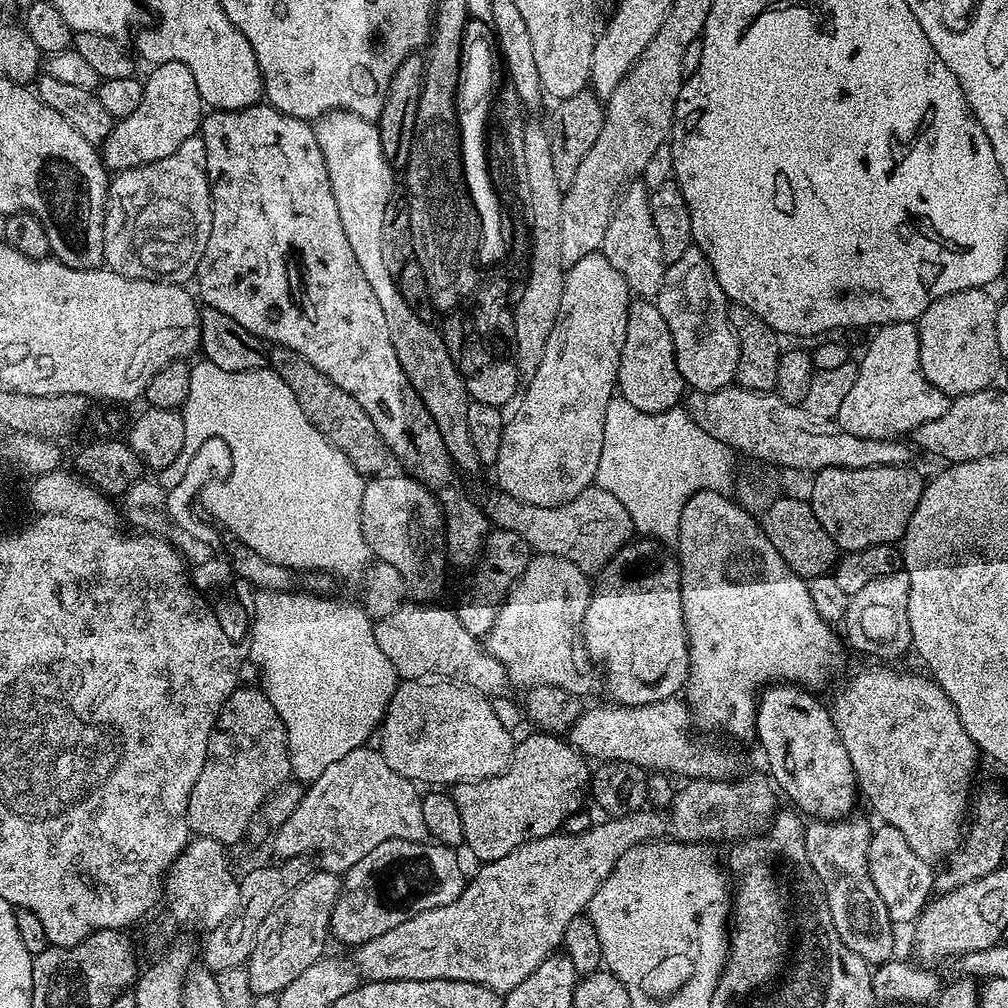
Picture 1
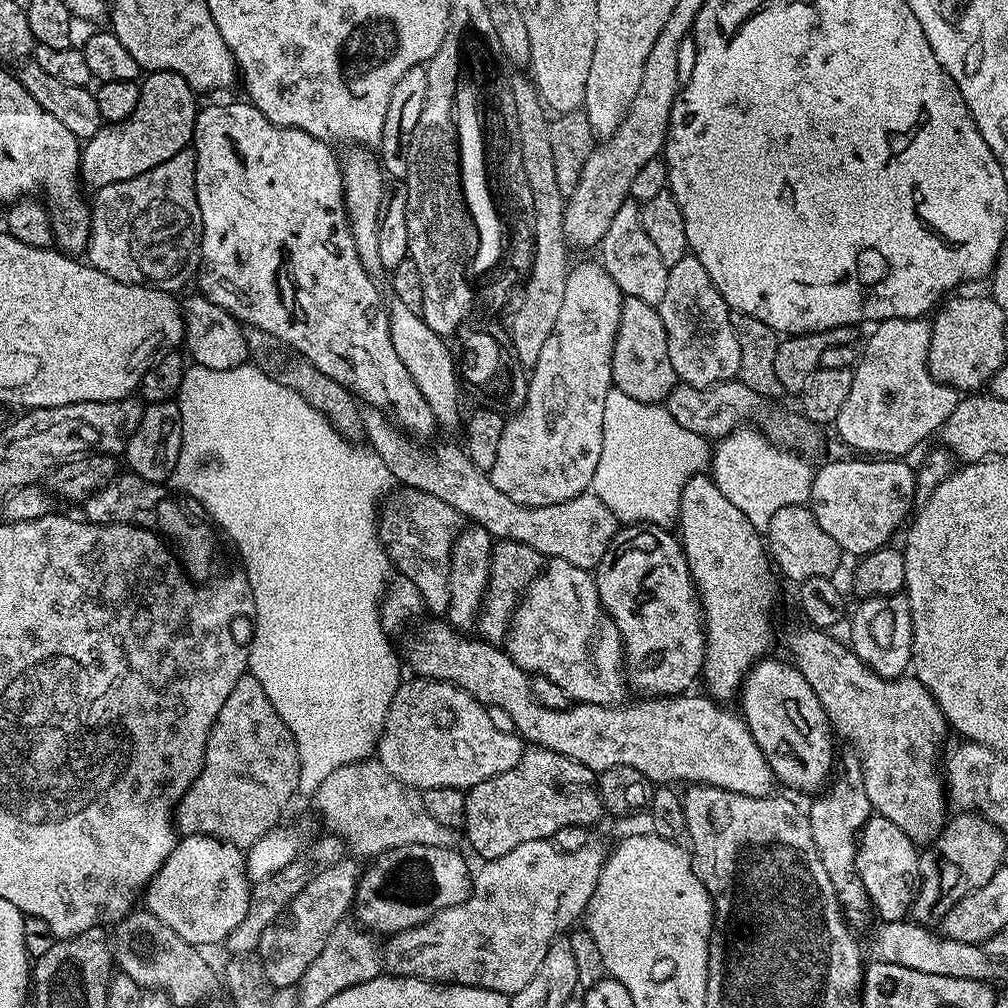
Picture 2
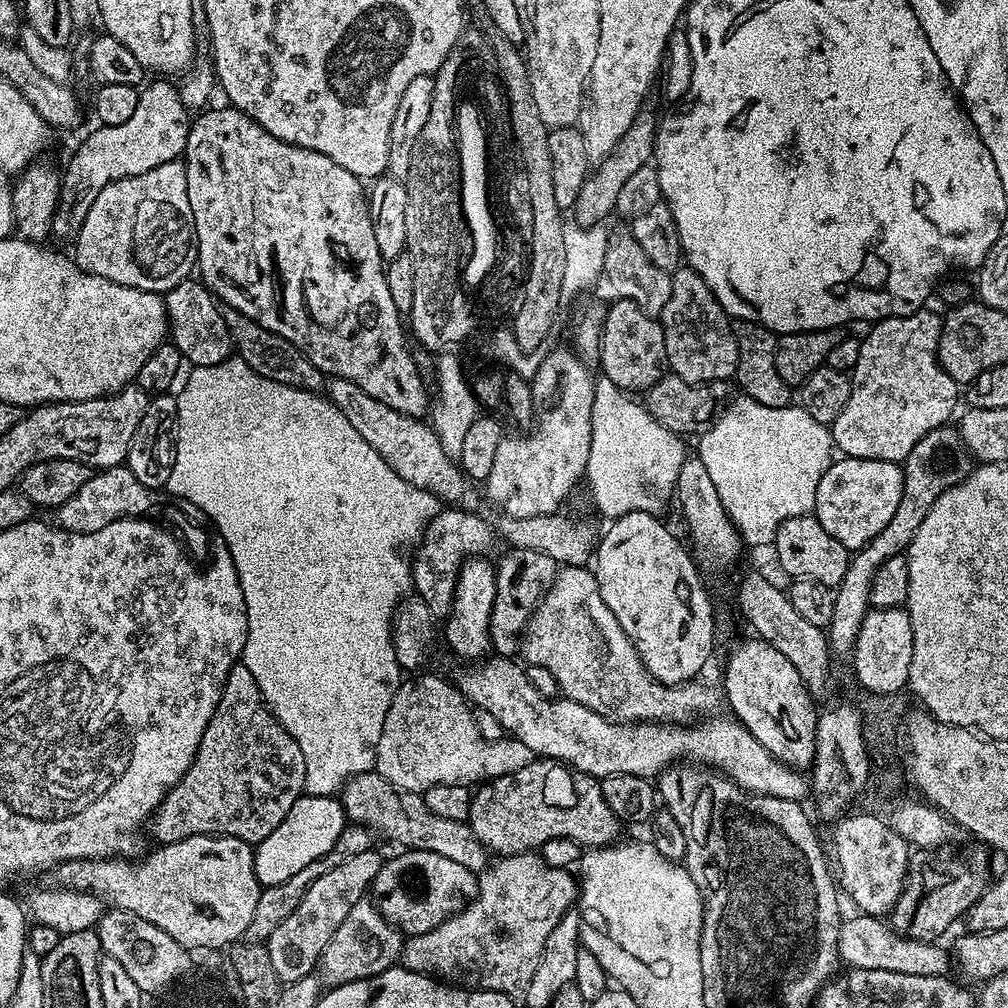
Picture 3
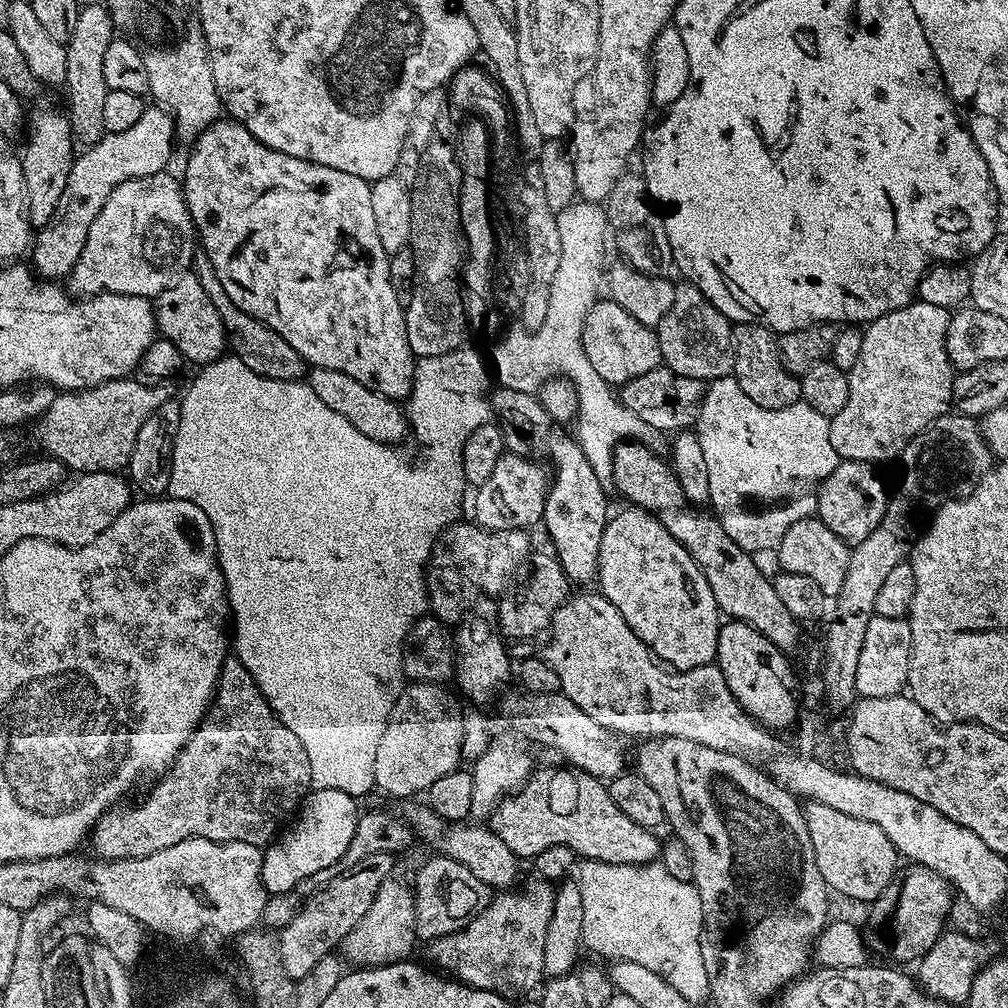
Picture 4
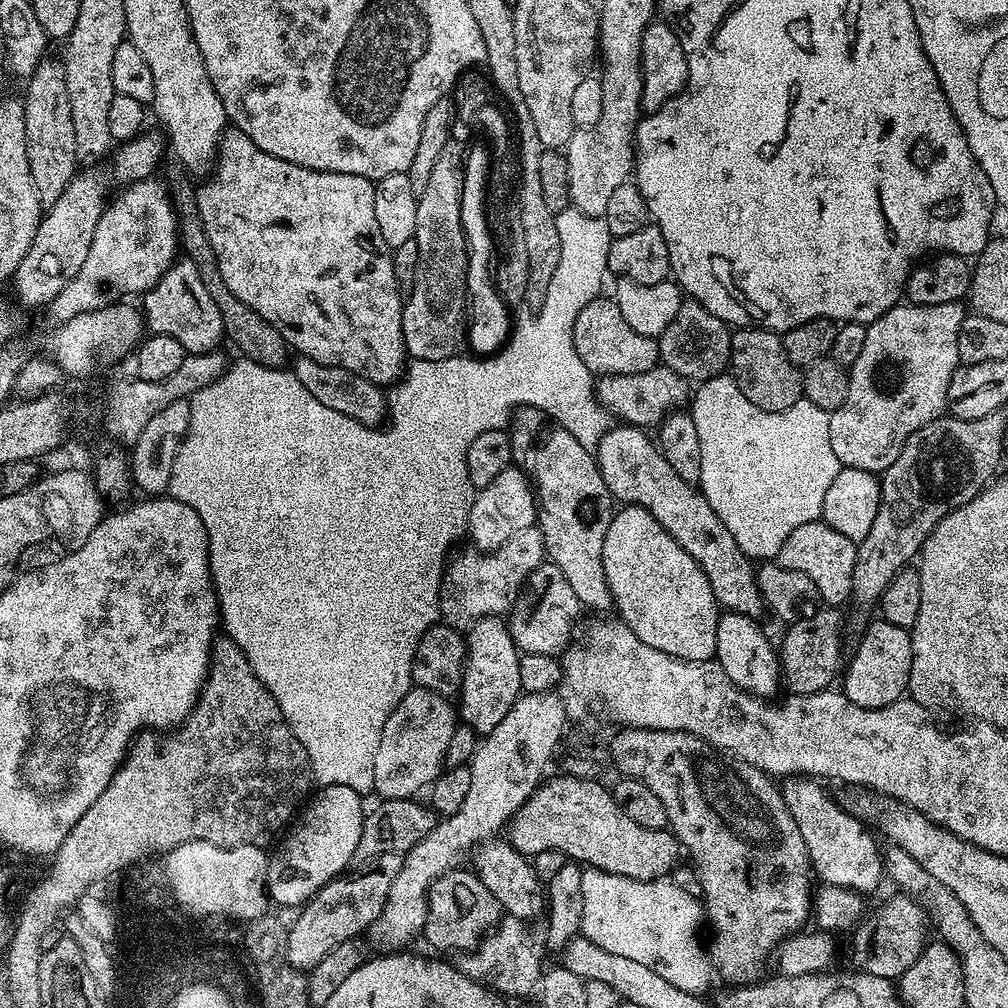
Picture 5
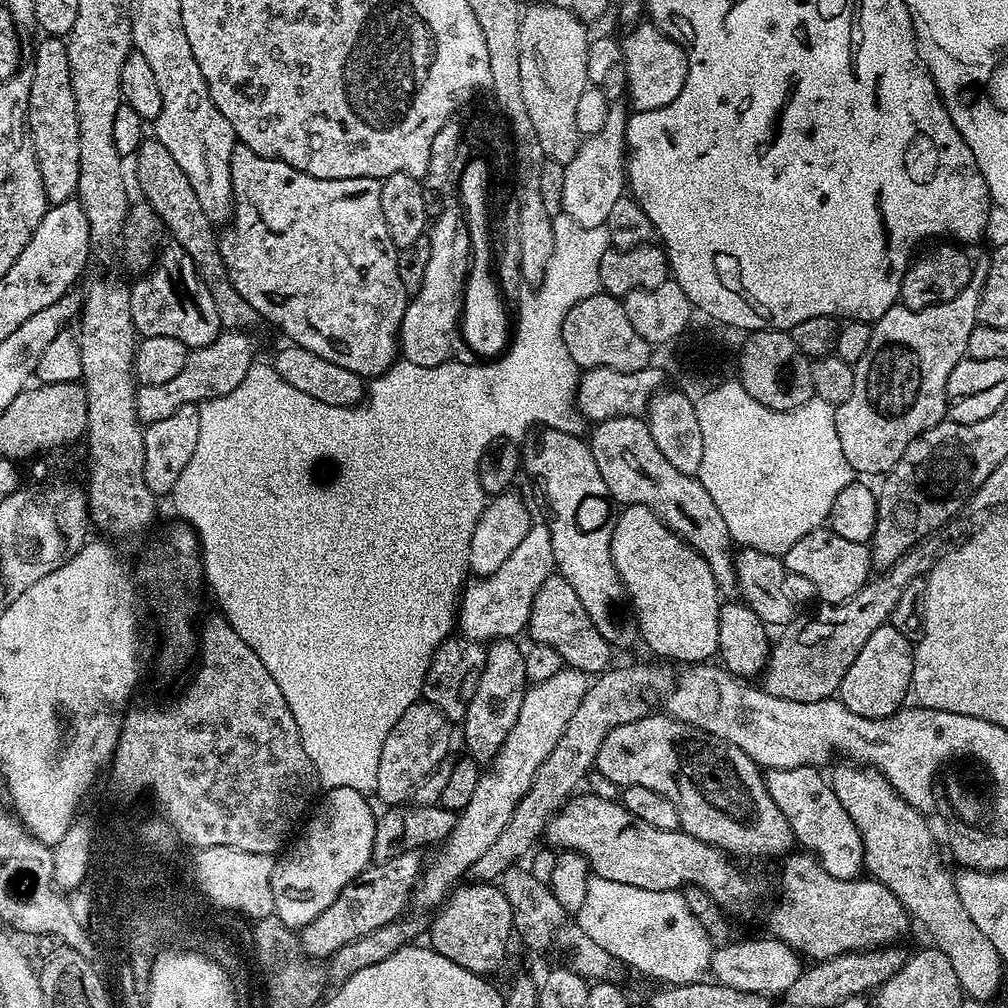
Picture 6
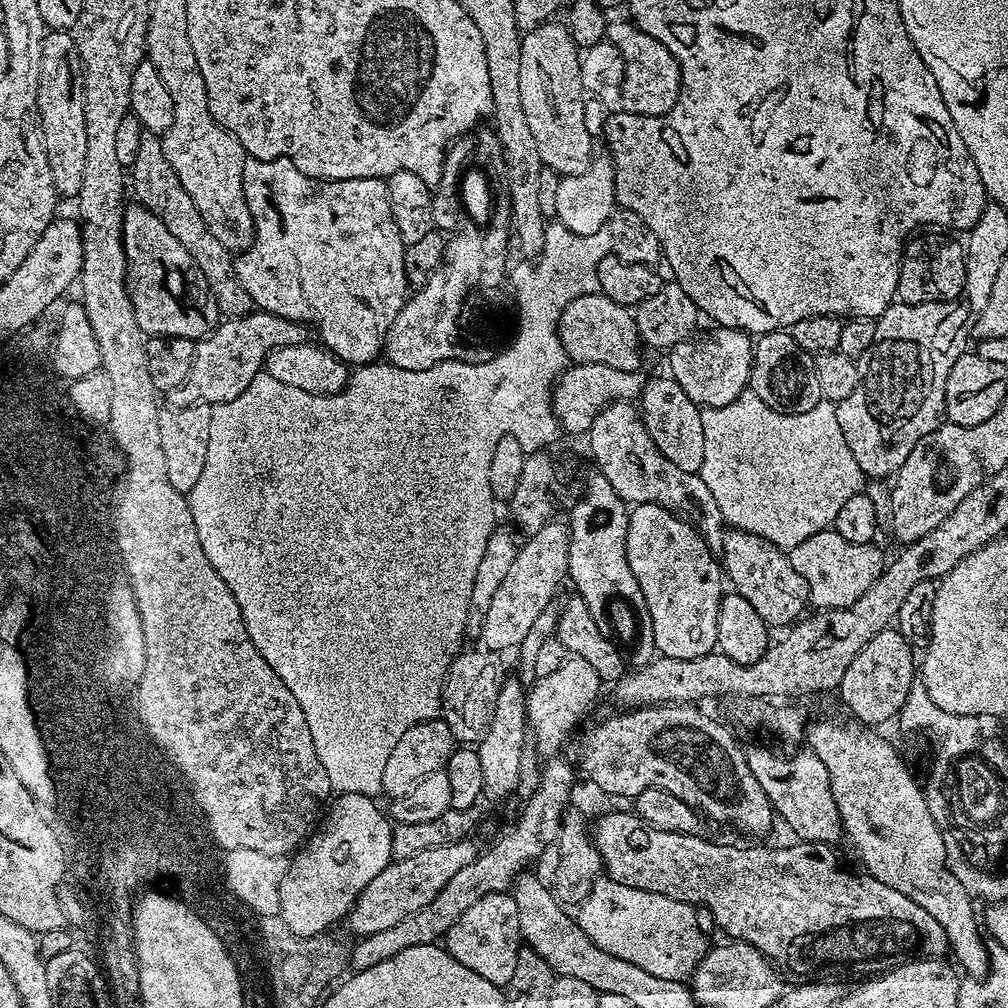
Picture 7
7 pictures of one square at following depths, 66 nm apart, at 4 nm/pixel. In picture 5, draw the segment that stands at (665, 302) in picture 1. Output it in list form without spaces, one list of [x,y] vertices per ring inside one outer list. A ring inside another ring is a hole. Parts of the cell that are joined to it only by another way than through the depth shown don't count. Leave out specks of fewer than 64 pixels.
[[[688,298],[674,316],[674,322],[658,337],[660,364],[682,374],[689,382],[703,382],[729,371],[732,359],[732,332],[706,306]]]

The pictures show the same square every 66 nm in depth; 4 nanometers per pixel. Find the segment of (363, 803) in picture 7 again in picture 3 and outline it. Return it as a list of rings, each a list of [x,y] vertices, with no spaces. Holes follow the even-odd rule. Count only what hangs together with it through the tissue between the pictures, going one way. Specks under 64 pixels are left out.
[[[307,794],[300,796],[298,802],[290,806],[290,814],[286,814],[286,818],[282,818],[282,822],[278,822],[278,826],[274,826],[274,830],[270,830],[270,834],[266,834],[266,838],[262,838],[262,842],[255,845],[254,874],[258,878],[261,889],[278,886],[286,882],[286,878],[294,878],[298,870],[306,870],[310,862],[321,860],[326,854],[330,854],[345,827],[344,805],[336,796],[309,796]]]

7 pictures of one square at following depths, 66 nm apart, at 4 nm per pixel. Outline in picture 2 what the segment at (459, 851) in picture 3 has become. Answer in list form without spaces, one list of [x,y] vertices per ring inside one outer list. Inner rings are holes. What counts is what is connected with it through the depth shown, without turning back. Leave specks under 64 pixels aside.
[[[369,758],[340,766],[318,786],[314,794],[316,808],[324,815],[331,835],[343,839],[349,851],[360,858],[374,858],[400,845],[442,846],[453,848],[459,833],[435,822],[428,813],[423,793],[408,788],[389,775],[377,759]]]

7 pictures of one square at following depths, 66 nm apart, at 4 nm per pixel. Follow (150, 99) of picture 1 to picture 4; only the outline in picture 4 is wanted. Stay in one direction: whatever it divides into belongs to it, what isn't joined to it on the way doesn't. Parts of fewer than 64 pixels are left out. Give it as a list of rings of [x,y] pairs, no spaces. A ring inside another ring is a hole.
[[[148,106],[145,107],[142,118],[138,118],[138,122],[130,126],[130,130],[105,132],[98,143],[85,147],[84,153],[81,156],[79,153],[72,161],[70,178],[66,178],[62,198],[58,198],[58,206],[54,209],[50,222],[46,222],[46,226],[35,233],[34,243],[30,248],[31,267],[39,275],[41,272],[44,275],[41,277],[44,278],[67,277],[82,254],[82,246],[86,246],[90,222],[98,218],[98,210],[106,206],[106,198],[110,198],[112,191],[122,182],[165,171],[172,160],[172,143],[177,143],[177,140],[176,124],[168,109],[163,106]]]

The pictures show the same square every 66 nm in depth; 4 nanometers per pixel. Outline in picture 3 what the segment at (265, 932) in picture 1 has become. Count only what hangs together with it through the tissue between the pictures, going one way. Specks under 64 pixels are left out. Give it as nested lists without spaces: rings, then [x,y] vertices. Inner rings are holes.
[[[369,850],[326,870],[326,874],[322,874],[322,878],[315,880],[306,890],[294,914],[290,914],[290,918],[286,918],[286,922],[281,922],[275,928],[274,934],[270,934],[266,947],[271,965],[285,985],[313,974],[320,963],[322,950],[326,950],[326,942],[330,942],[334,930],[342,926],[346,914],[350,914],[350,910],[354,910],[354,906],[365,899],[366,893],[371,889],[374,878],[384,862],[383,855],[379,856],[376,850]]]

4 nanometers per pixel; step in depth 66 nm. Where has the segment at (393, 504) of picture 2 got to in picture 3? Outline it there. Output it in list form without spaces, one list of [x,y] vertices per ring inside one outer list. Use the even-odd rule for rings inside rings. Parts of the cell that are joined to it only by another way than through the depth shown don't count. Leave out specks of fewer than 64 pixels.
[[[448,506],[441,510],[424,532],[424,538],[414,552],[416,557],[413,555],[410,560],[415,591],[437,618],[446,618],[452,612],[454,590],[464,561],[487,553],[484,551],[492,544],[493,525],[491,528],[482,517],[464,510],[460,506]]]

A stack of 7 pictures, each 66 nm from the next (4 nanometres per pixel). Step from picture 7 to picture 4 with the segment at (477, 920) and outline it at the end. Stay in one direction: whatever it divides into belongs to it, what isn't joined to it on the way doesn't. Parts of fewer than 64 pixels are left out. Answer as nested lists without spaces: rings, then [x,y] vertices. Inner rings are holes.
[[[443,854],[435,855],[417,870],[414,879],[416,934],[424,942],[462,930],[488,905],[490,899],[489,887],[474,878],[462,862],[451,860]]]

